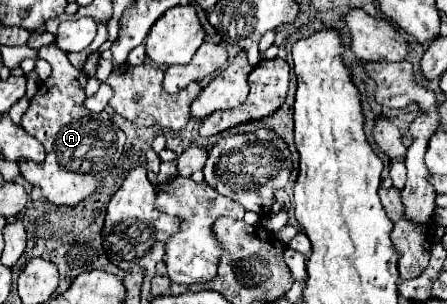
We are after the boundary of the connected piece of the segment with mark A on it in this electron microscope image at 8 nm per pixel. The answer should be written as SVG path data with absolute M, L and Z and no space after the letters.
M45 45L39 49L39 57L51 63L53 77L39 85L39 93L35 99L31 99L21 125L29 135L41 141L47 157L43 163L21 161L19 167L21 175L31 185L39 187L43 195L51 199L51 203L73 207L85 201L97 189L97 183L101 183L101 179L113 171L117 159L123 153L125 133L113 121L101 119L97 113L91 113L83 107L83 101L87 99L87 77L83 75L81 83L83 71L71 65L65 51L59 51L55 45Z

